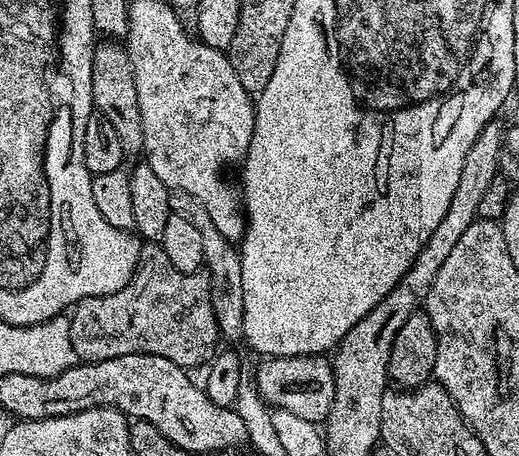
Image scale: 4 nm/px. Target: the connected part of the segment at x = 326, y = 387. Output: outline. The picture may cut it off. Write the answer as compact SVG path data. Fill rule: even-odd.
M296 355L295 357L265 357L257 367L255 382L263 401L273 409L287 409L303 417L303 421L324 424L327 413L331 413L334 400L335 377L332 362L325 355Z

